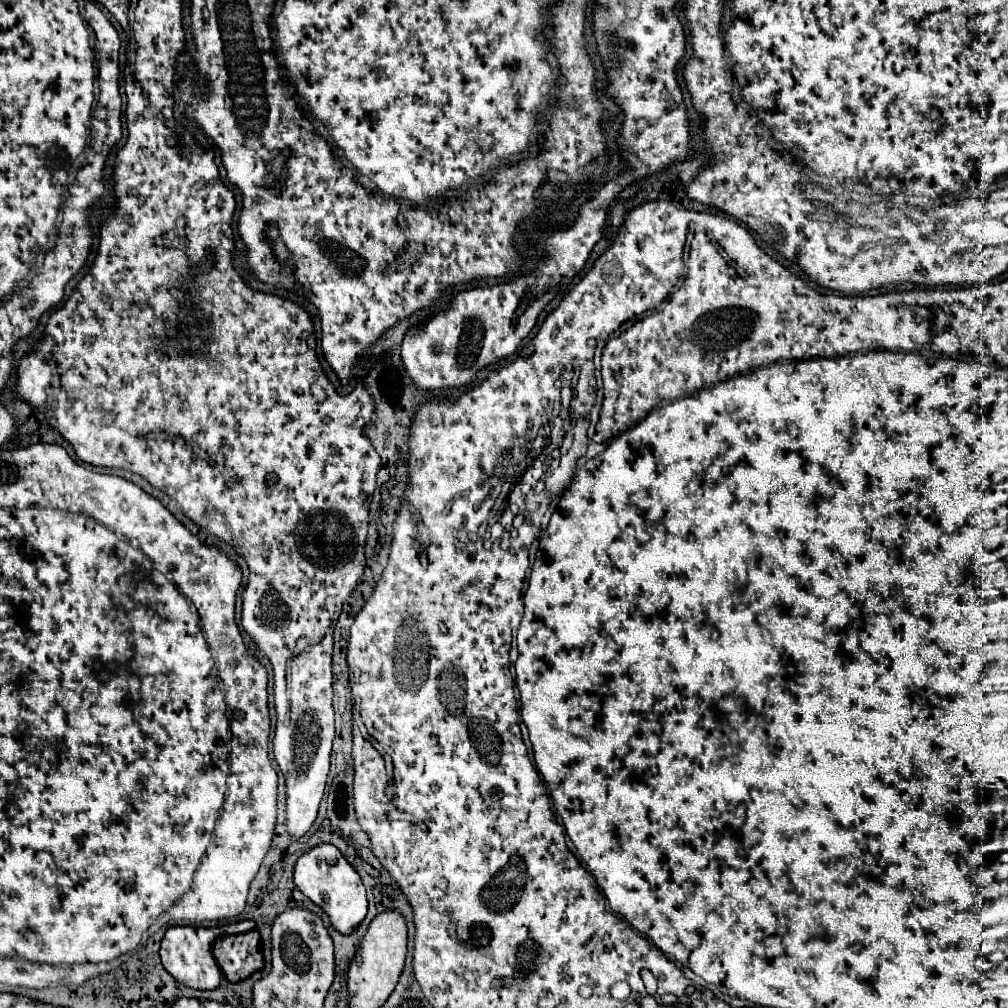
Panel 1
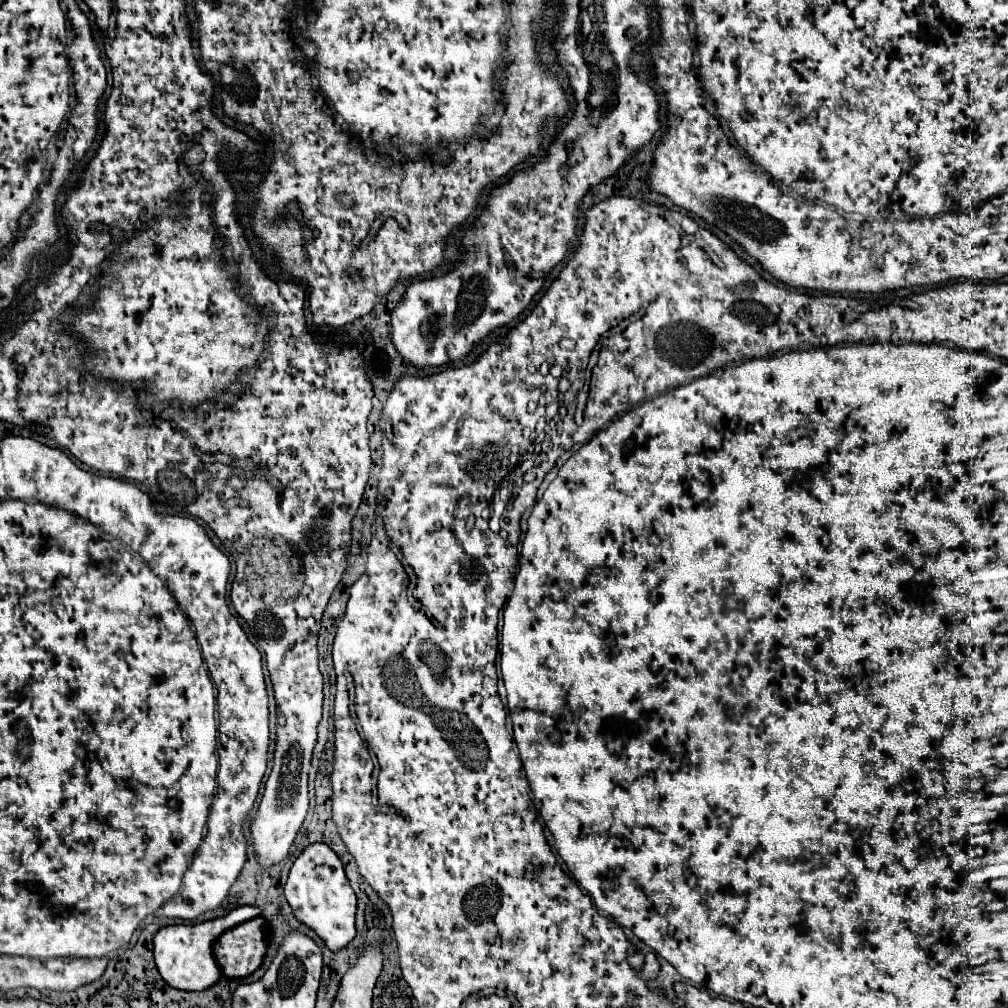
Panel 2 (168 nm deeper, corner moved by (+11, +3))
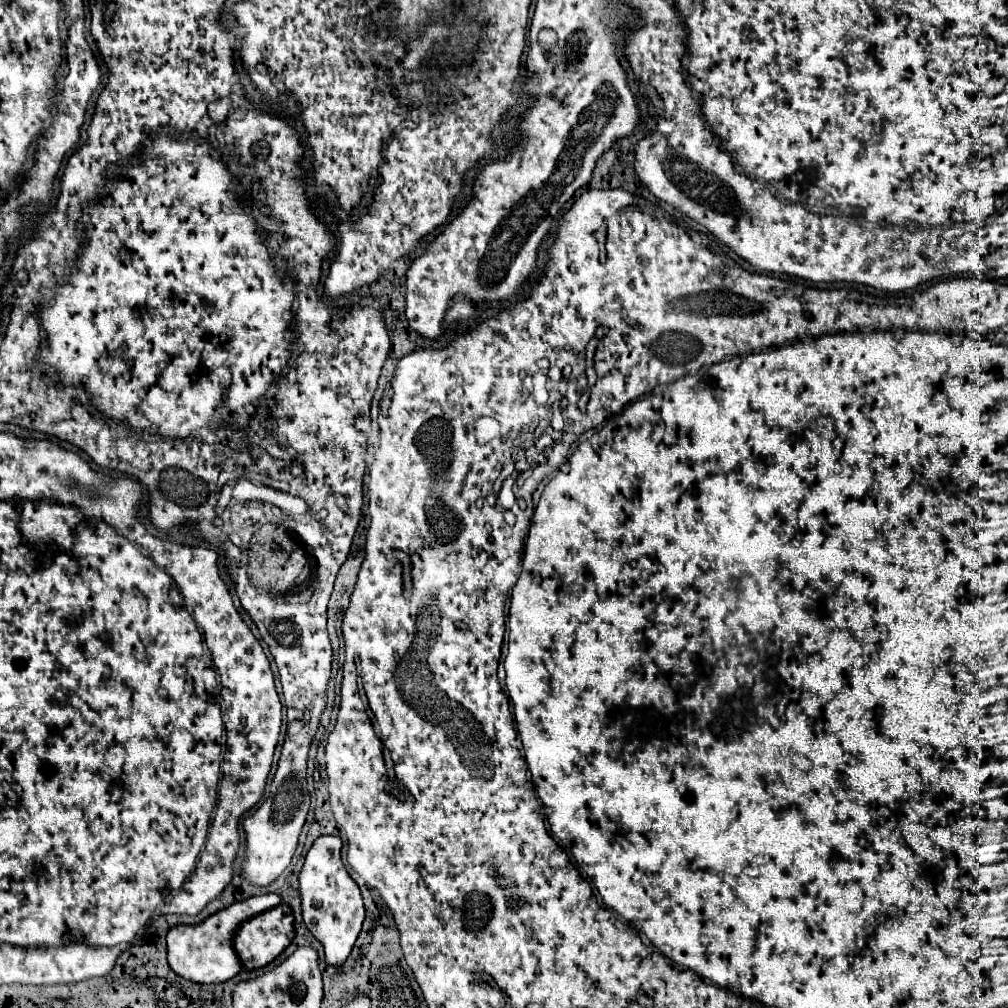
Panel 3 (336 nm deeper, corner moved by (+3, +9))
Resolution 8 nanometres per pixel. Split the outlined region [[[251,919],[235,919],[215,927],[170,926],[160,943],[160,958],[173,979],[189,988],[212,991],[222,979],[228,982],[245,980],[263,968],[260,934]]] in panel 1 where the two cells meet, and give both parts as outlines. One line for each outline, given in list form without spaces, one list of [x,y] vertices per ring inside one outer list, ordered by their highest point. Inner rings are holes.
[[[235,919],[227,924],[215,927],[201,926],[170,926],[167,927],[160,943],[160,958],[163,966],[173,979],[189,988],[212,991],[217,988],[224,974],[221,973],[219,965],[212,953],[212,945],[221,936],[242,934],[255,928],[255,922],[251,919]]]
[[[258,930],[221,936],[212,945],[212,953],[228,982],[245,980],[263,968]]]

